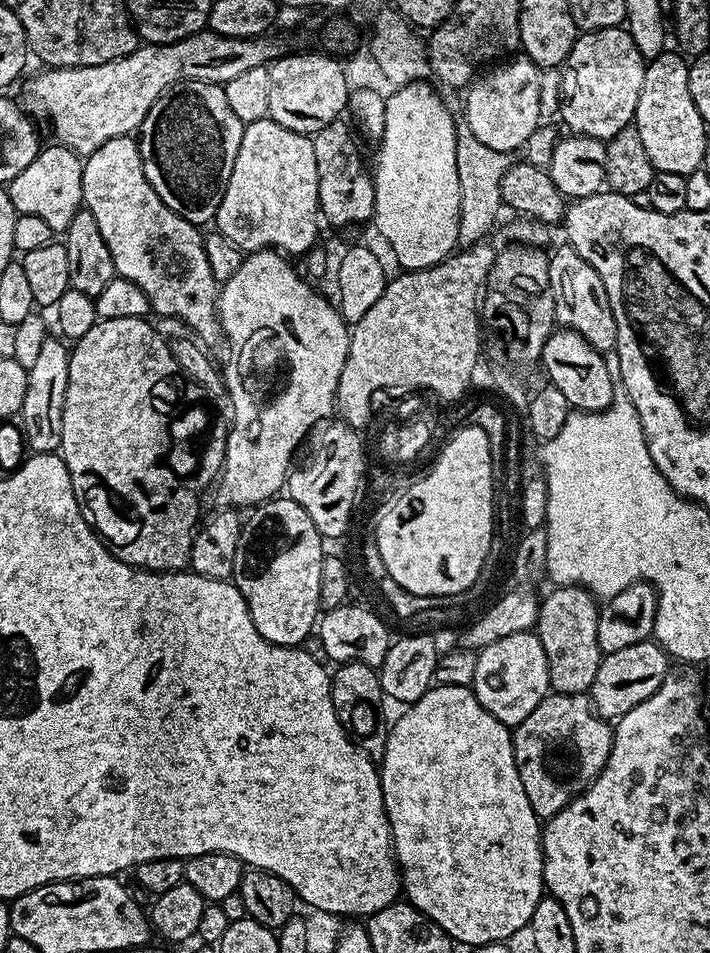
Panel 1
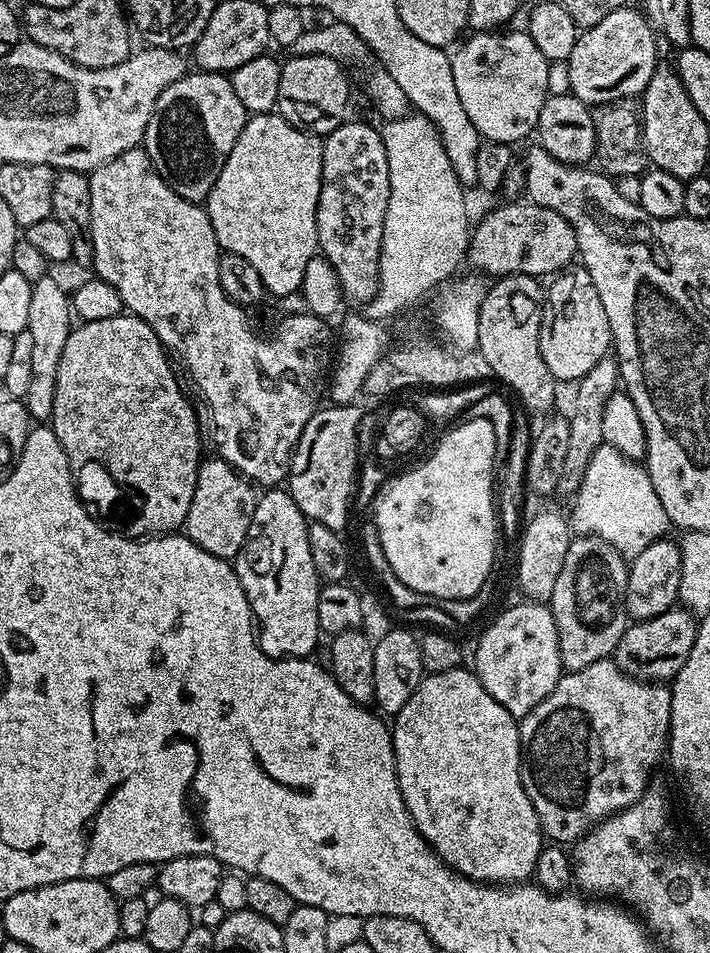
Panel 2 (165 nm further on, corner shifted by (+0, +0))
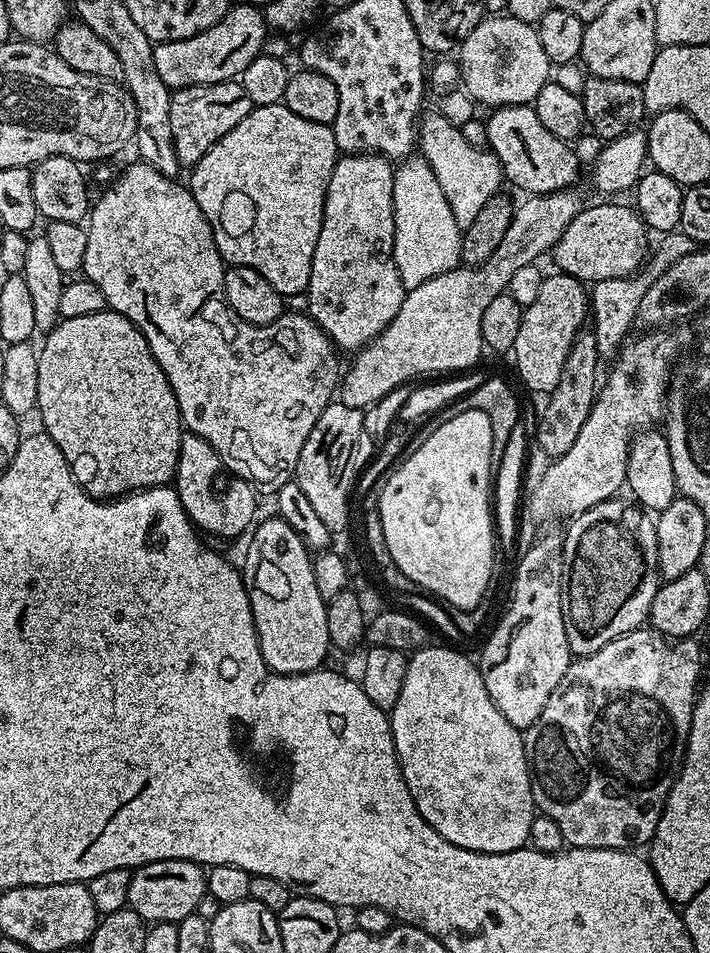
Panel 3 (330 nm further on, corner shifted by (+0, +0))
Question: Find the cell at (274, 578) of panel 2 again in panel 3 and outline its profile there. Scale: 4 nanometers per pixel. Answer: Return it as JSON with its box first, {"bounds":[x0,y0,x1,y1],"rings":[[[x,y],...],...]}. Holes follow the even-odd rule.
{"bounds":[242,520,330,676],"rings":[[[262,520],[251,529],[252,541],[248,544],[248,553],[244,556],[244,564],[242,563],[242,575],[248,591],[260,653],[269,668],[281,672],[284,676],[317,671],[330,653],[330,643],[327,634],[326,602],[322,594],[318,594],[318,585],[314,583],[312,573],[313,557],[302,538],[294,534],[294,530],[285,520]]]}

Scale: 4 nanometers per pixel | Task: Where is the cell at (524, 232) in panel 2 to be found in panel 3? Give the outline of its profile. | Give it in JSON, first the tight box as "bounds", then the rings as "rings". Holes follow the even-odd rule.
{"bounds":[550,204,650,282],"rings":[[[592,204],[589,206],[581,207],[580,213],[576,215],[575,218],[570,222],[570,226],[564,231],[563,234],[558,238],[558,242],[556,243],[555,248],[552,249],[550,256],[551,259],[556,259],[556,264],[561,273],[565,276],[573,276],[574,279],[581,282],[595,282],[600,279],[606,278],[622,278],[623,276],[630,276],[637,273],[642,264],[644,264],[646,257],[650,252],[650,239],[648,240],[648,236],[650,237],[649,229],[644,227],[643,220],[640,219],[639,212],[636,211],[635,207],[629,206],[628,208],[624,204]]]}

